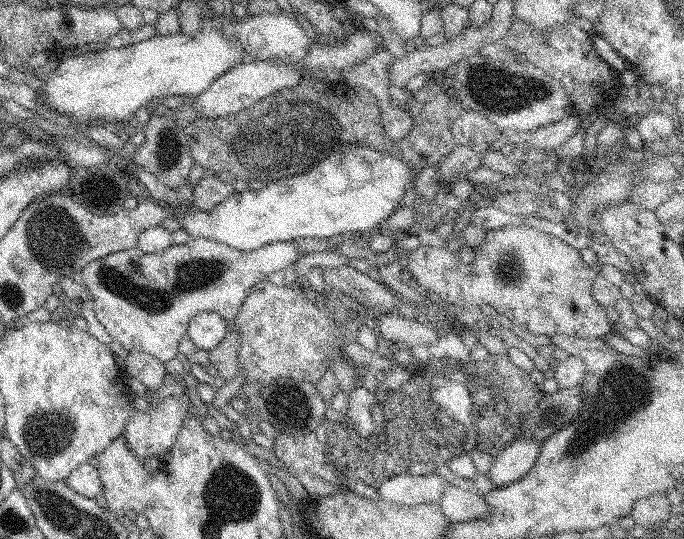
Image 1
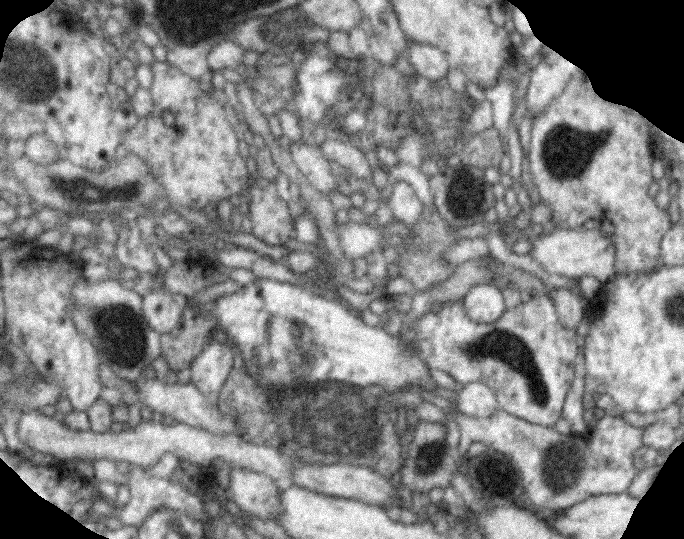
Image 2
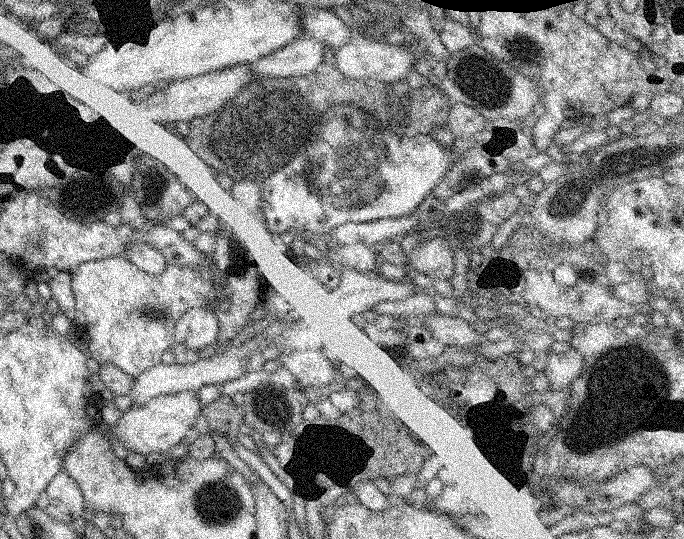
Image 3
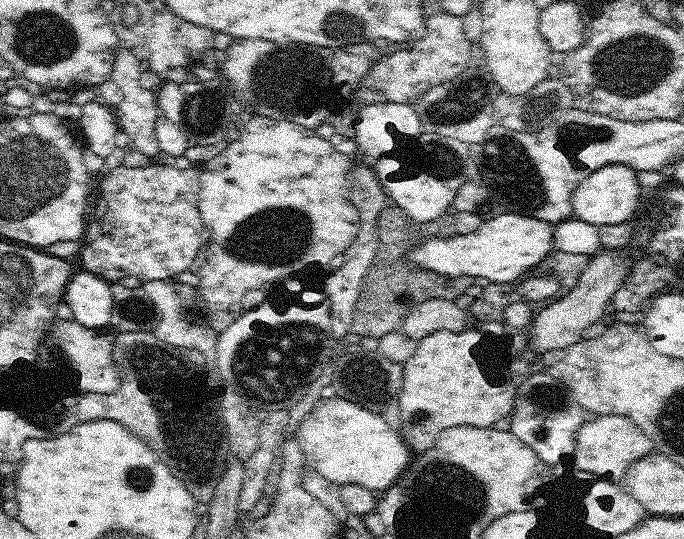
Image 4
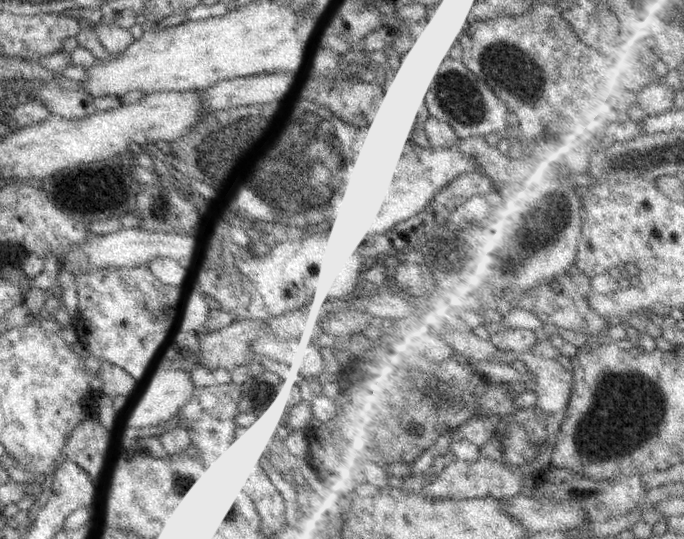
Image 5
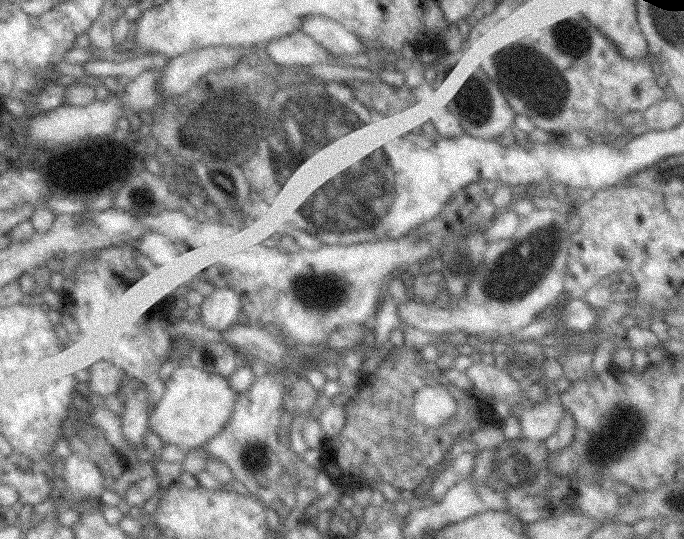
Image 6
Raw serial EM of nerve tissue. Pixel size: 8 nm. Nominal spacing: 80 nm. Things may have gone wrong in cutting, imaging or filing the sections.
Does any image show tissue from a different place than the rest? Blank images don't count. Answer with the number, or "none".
4

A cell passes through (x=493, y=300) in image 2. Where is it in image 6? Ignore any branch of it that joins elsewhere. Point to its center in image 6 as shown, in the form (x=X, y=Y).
(x=219, y=310)

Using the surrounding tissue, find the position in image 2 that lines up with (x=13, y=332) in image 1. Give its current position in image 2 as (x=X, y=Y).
(x=647, y=408)

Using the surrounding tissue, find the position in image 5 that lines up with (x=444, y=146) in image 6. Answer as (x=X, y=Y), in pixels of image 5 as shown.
(x=430, y=148)

